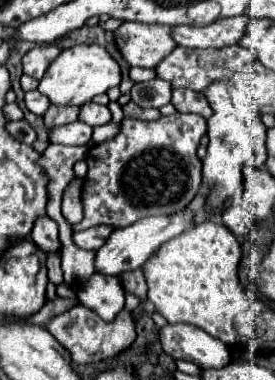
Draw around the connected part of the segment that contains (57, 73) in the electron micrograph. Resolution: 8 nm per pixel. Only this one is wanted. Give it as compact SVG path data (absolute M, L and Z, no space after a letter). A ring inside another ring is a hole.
M76 45L64 49L46 69L40 79L38 91L48 97L50 105L84 105L92 101L92 97L106 93L110 87L120 85L120 67L100 45Z

